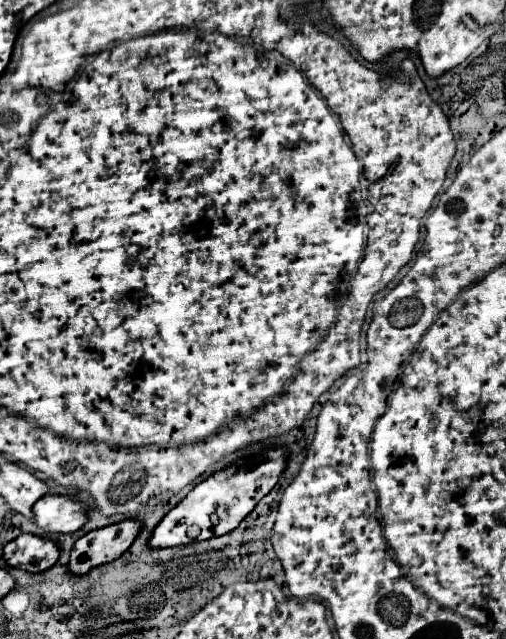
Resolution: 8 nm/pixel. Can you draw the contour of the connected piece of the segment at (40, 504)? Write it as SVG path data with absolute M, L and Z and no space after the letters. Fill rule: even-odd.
M44 495L32 507L34 523L48 533L74 533L86 523L86 505L62 497Z

